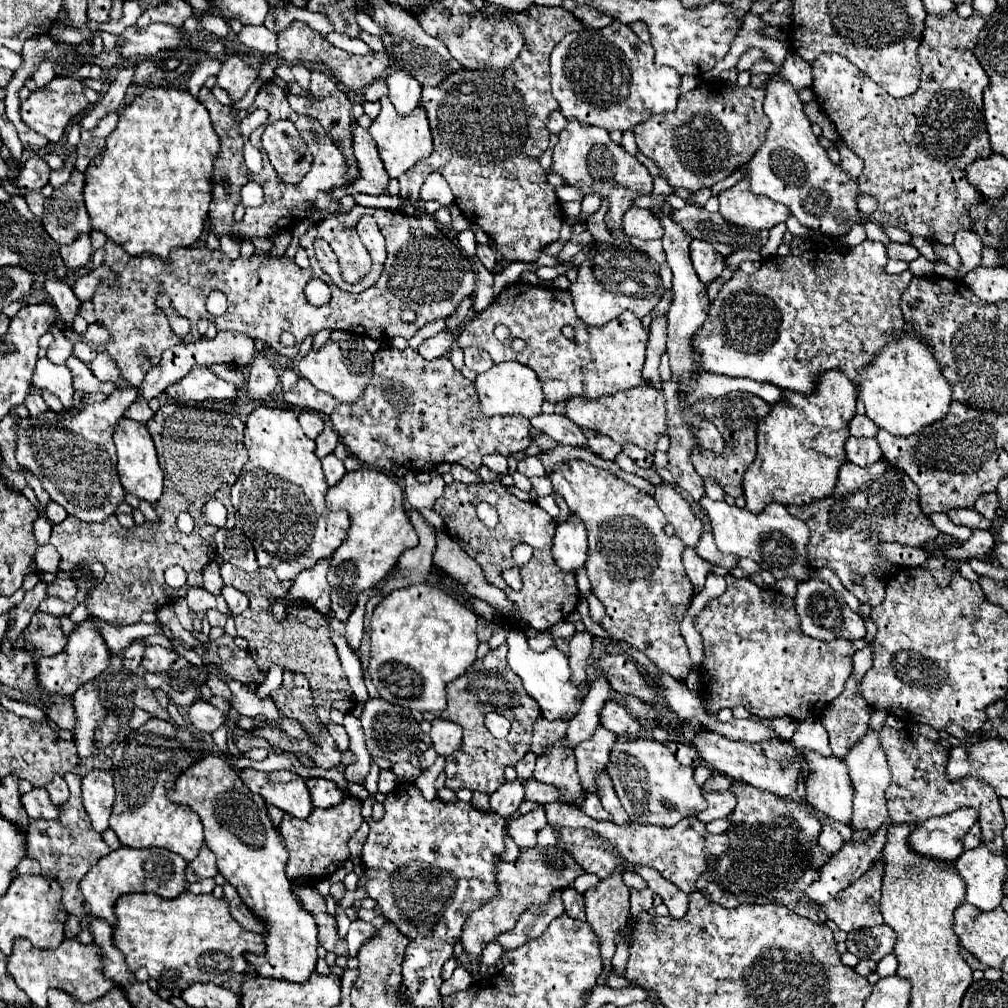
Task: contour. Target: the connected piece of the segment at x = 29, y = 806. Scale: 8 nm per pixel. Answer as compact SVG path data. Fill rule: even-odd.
M33 788L29 794L21 796L23 808L27 810L29 818L33 820L57 820L59 808L49 800L49 794L45 788Z

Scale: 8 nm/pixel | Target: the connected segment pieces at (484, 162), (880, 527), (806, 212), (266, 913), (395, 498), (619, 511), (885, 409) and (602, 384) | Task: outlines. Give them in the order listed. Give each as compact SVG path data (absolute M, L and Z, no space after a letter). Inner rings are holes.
M531 6L523 12L513 12L513 20L525 34L525 48L513 66L507 70L459 70L447 76L437 86L425 86L421 92L421 104L427 110L427 118L433 130L433 154L419 160L409 172L399 178L401 200L415 204L419 200L419 188L431 172L439 172L455 194L455 204L463 216L483 228L483 232L497 244L503 260L507 262L533 262L539 252L559 238L563 224L563 212L555 190L547 182L547 170L541 168L539 158L549 148L549 130L545 126L547 116L557 108L557 100L549 88L549 56L551 50L569 32L583 30L585 24L577 20L563 6L545 8Z
M879 460L865 468L847 462L839 470L833 496L805 506L787 506L787 510L811 530L809 564L813 568L831 568L849 592L871 606L883 602L885 580L899 570L897 564L883 560L879 572L875 572L877 558L881 558L879 546L885 542L923 546L927 540L939 536L935 524L921 512L917 484L887 460ZM851 574L857 574L859 582L853 582Z
M781 74L767 76L763 108L771 120L765 144L749 164L743 166L751 192L785 204L805 228L831 236L845 234L853 224L857 224L857 182L849 178L841 166L831 164L827 152L811 132L811 122L803 112L803 102L791 82Z
M207 756L187 768L177 778L175 790L169 792L169 798L177 804L191 806L199 814L205 826L205 844L217 856L219 874L225 876L247 908L265 926L263 940L267 952L261 956L247 952L244 955L246 961L255 966L259 976L305 982L317 962L317 926L313 916L301 906L301 900L297 900L289 878L285 876L289 856L279 828L267 814L267 804L261 796L249 792L239 778L239 772L219 756Z
M359 468L353 472L347 472L333 488L329 488L327 492L327 508L329 510L345 510L351 518L351 528L347 532L345 542L341 544L341 548L337 548L337 552L331 556L331 568L327 574L327 580L331 584L331 610L333 616L339 618L341 622L347 620L347 616L351 614L353 606L355 606L355 598L365 590L371 588L373 584L379 584L395 566L399 556L407 550L417 546L417 534L415 528L409 524L407 518L407 510L405 510L405 492L403 488L385 472L375 470L375 468Z
M583 460L555 466L551 482L555 494L563 496L571 514L587 528L589 558L585 568L593 594L605 606L607 616L601 626L609 632L609 640L637 648L665 674L683 682L693 670L693 662L679 626L693 598L693 584L681 562L681 540L663 534L667 520L657 502L609 470Z
M903 336L899 342L889 342L863 372L859 398L865 402L867 418L893 436L913 436L921 428L943 420L949 414L951 388L941 374L939 364L921 340Z
M517 280L505 286L503 292L493 298L493 304L485 308L485 312L479 312L479 316L465 322L457 344L459 348L477 346L489 352L495 362L517 360L533 368L543 386L545 400L557 404L559 400L567 400L571 396L599 398L641 384L649 334L633 312L623 312L601 328L589 328L583 320L577 320L573 300L567 290L557 290L553 286L533 286ZM497 324L505 324L511 330L509 338L503 342L493 336L493 328ZM565 324L575 328L573 340L567 340L561 334ZM515 338L525 340L523 352L513 350L511 342Z

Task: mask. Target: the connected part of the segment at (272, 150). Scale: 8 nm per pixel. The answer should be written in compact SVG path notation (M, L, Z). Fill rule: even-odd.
M271 122L263 132L263 148L283 182L298 184L309 172L311 154L293 122Z

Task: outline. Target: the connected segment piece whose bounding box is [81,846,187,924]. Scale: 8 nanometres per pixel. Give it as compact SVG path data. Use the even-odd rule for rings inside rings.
M121 846L107 856L103 856L81 880L81 892L85 898L85 904L89 906L89 912L97 918L105 918L109 924L115 924L113 920L113 904L121 894L129 892L153 892L163 898L177 898L181 892L187 890L187 880L185 880L185 868L187 860L181 858L179 854L173 854L163 848L149 848L149 850L135 850Z

